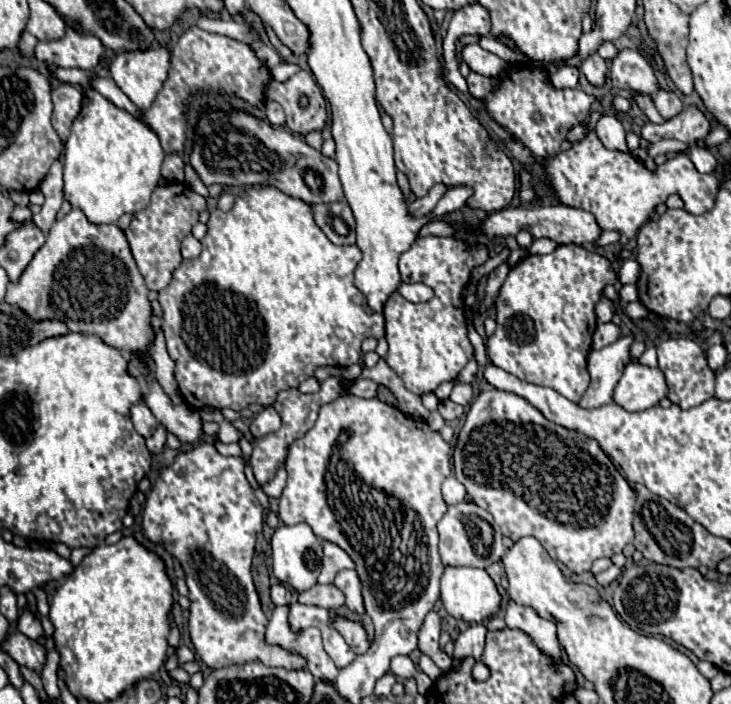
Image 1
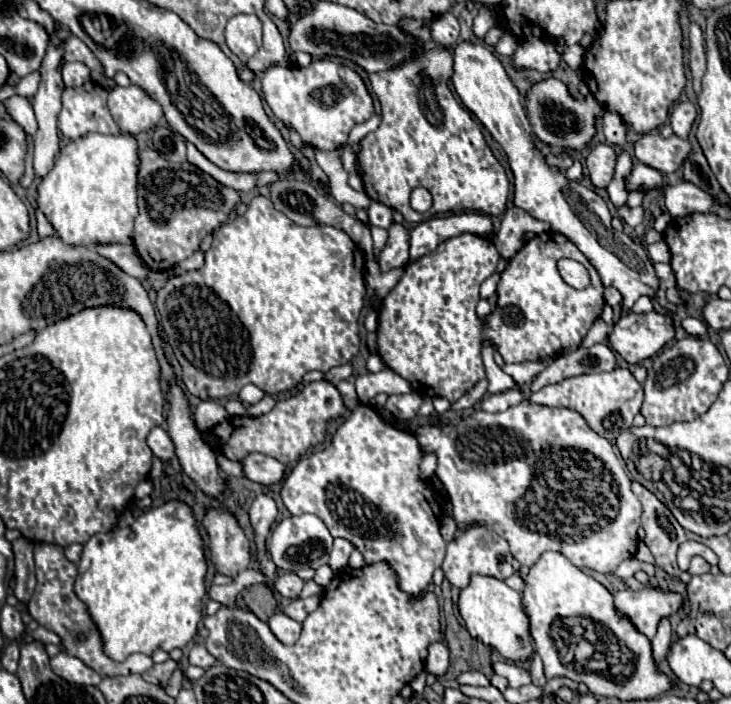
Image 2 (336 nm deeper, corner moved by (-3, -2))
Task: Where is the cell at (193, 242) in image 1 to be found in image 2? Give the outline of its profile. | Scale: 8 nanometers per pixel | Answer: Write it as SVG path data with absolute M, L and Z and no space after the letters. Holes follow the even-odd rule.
M205 400L205 402L201 402L201 404L197 406L197 410L195 410L195 422L197 422L197 426L201 426L203 430L213 428L215 424L223 422L227 416L229 416L227 410L225 410L219 402L215 402L215 400Z

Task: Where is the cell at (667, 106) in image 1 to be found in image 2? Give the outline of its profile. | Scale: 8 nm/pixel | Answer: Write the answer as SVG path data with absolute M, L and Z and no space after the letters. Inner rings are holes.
M677 102L671 110L671 116L669 116L669 122L671 122L671 128L673 132L679 136L679 138L687 138L687 134L691 132L691 126L697 118L697 110L691 102Z

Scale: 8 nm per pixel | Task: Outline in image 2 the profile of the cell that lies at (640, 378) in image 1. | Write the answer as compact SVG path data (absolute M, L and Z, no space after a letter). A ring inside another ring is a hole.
M615 368L611 372L599 372L599 374L583 374L565 378L557 384L545 386L543 390L529 396L533 404L541 406L563 406L579 412L589 428L597 432L599 436L613 442L621 432L631 428L635 414L639 412L643 404L643 388L633 378L633 374L627 368Z

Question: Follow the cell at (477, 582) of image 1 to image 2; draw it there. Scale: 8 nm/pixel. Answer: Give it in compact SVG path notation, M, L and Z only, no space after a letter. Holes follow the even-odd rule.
M473 576L469 586L461 590L457 606L469 628L469 634L475 640L481 640L483 644L495 648L505 660L527 662L533 658L535 648L529 632L529 616L523 608L521 594L509 588L503 580L491 576Z

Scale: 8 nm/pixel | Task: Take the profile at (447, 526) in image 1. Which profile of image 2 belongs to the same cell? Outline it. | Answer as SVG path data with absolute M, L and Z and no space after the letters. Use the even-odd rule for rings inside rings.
M473 524L465 530L461 530L451 544L447 544L447 556L443 560L443 572L445 578L455 586L455 588L465 588L471 580L473 574L485 574L485 576L493 576L499 580L509 578L515 570L513 570L513 556L509 552L509 544L507 540L503 540L497 532L493 532L487 526L479 526Z

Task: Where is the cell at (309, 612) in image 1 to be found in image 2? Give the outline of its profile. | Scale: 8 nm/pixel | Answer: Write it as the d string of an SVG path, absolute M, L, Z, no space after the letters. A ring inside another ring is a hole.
M283 612L273 614L267 624L269 624L271 632L277 636L277 640L283 642L283 644L287 644L287 646L295 644L295 640L299 638L299 628L301 628L301 624L295 622L295 620L291 620L291 618L287 618Z

